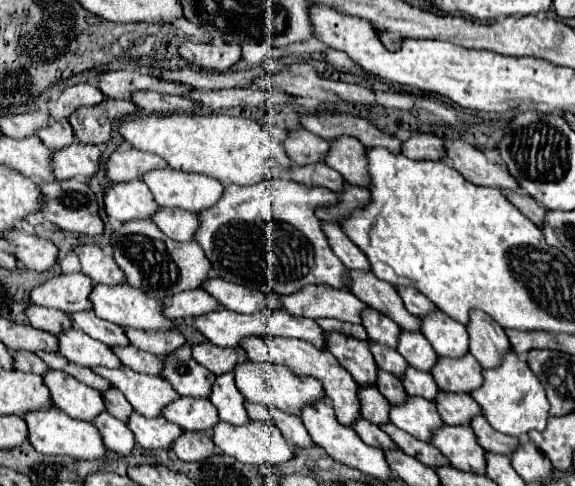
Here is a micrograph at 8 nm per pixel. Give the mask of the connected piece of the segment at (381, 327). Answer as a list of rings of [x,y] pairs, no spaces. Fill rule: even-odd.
[[[368,308],[362,312],[362,326],[368,332],[368,338],[376,344],[384,344],[388,348],[398,348],[398,338],[400,338],[400,328],[396,326],[394,320],[386,318],[384,314]]]

